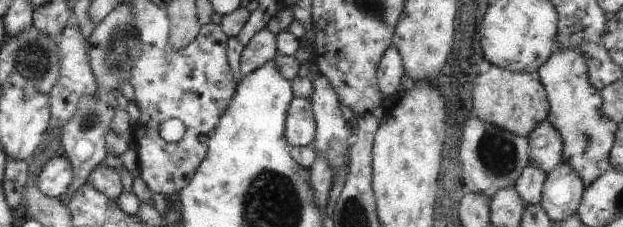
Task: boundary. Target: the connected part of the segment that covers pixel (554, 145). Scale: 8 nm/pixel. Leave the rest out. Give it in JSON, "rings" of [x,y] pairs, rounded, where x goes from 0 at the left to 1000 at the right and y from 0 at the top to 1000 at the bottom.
{"rings":[[[870,529],[848,604],[849,714],[857,740],[867,740],[880,771],[902,718],[902,608],[899,581],[880,537]]]}

